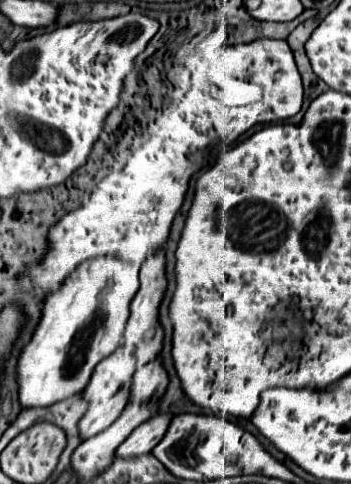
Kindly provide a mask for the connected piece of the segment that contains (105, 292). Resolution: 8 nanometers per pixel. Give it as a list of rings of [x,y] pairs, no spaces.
[[[96,257],[88,263],[82,263],[56,291],[48,297],[42,307],[42,317],[32,333],[32,339],[22,349],[16,363],[16,383],[18,383],[18,401],[22,409],[30,407],[50,407],[60,403],[62,399],[70,399],[70,395],[78,395],[92,377],[94,367],[112,355],[122,339],[122,331],[128,319],[128,305],[138,291],[138,271],[136,267],[120,261],[116,257]]]

